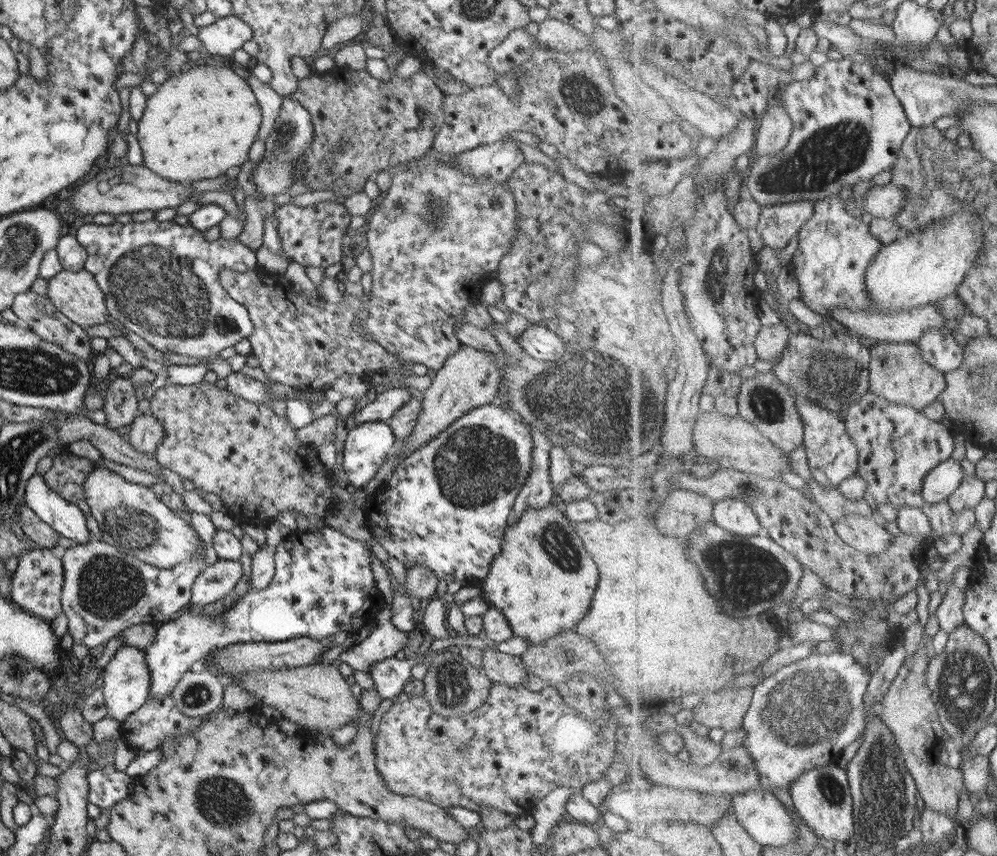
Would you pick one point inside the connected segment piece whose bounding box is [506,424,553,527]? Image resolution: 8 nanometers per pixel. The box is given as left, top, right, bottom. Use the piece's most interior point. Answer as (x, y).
(536, 492)

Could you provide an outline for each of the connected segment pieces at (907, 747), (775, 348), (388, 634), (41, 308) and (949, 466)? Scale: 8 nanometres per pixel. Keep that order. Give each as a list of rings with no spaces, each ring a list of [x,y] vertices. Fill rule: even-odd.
[[[928,623],[925,628],[920,649],[915,654],[906,656],[906,662],[884,698],[881,717],[895,733],[896,742],[904,752],[906,765],[916,780],[924,804],[935,812],[953,818],[959,808],[959,796],[966,778],[961,768],[954,769],[941,764],[939,754],[943,750],[943,742],[948,735],[927,684],[927,670],[933,655],[927,654],[927,648],[925,648],[929,637],[933,638],[939,630],[933,630],[933,626]]]
[[[785,324],[763,326],[755,340],[755,350],[759,358],[775,362],[789,346],[792,338],[791,330]]]
[[[384,604],[382,610],[374,617],[375,627],[361,642],[346,648],[338,659],[352,670],[369,672],[369,666],[374,662],[393,657],[402,646],[405,646],[409,636],[398,631],[389,621],[389,606]]]
[[[31,290],[16,294],[8,308],[17,316],[18,323],[27,327],[30,332],[39,336],[41,340],[52,342],[81,360],[89,360],[88,356],[91,352],[89,341],[91,338],[87,336],[78,324],[63,316],[46,295],[37,294]]]
[[[959,459],[944,460],[924,480],[923,496],[927,503],[947,501],[966,478]]]

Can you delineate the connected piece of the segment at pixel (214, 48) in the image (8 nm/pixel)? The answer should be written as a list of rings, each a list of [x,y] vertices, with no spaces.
[[[232,14],[215,18],[213,23],[199,27],[198,30],[201,49],[212,56],[230,57],[252,38],[251,27]]]

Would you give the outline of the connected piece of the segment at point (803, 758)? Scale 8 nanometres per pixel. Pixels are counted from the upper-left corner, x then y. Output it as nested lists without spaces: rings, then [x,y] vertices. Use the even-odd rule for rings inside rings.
[[[797,662],[789,664],[777,671],[775,675],[765,678],[761,684],[757,685],[754,697],[752,698],[751,708],[744,720],[743,727],[747,730],[747,736],[743,742],[743,746],[747,747],[753,755],[756,765],[758,766],[758,771],[760,772],[762,788],[767,791],[771,791],[771,788],[781,786],[781,788],[786,788],[787,791],[790,792],[790,784],[808,771],[805,770],[805,762],[809,762],[809,760],[813,758],[813,762],[815,762],[813,766],[824,765],[826,762],[821,762],[821,760],[823,760],[823,754],[825,754],[825,752],[829,752],[829,754],[831,754],[829,758],[833,758],[833,752],[831,752],[831,750],[834,750],[834,746],[821,744],[821,750],[823,750],[823,752],[821,752],[821,756],[817,756],[815,750],[819,748],[819,744],[817,744],[817,746],[811,746],[811,748],[807,748],[807,746],[791,746],[791,744],[783,742],[781,738],[777,738],[775,730],[773,730],[769,724],[765,724],[765,720],[763,720],[763,710],[765,710],[767,704],[769,704],[769,694],[771,694],[781,682],[785,682],[787,678],[793,678],[799,670],[801,670],[801,666],[797,666]]]

